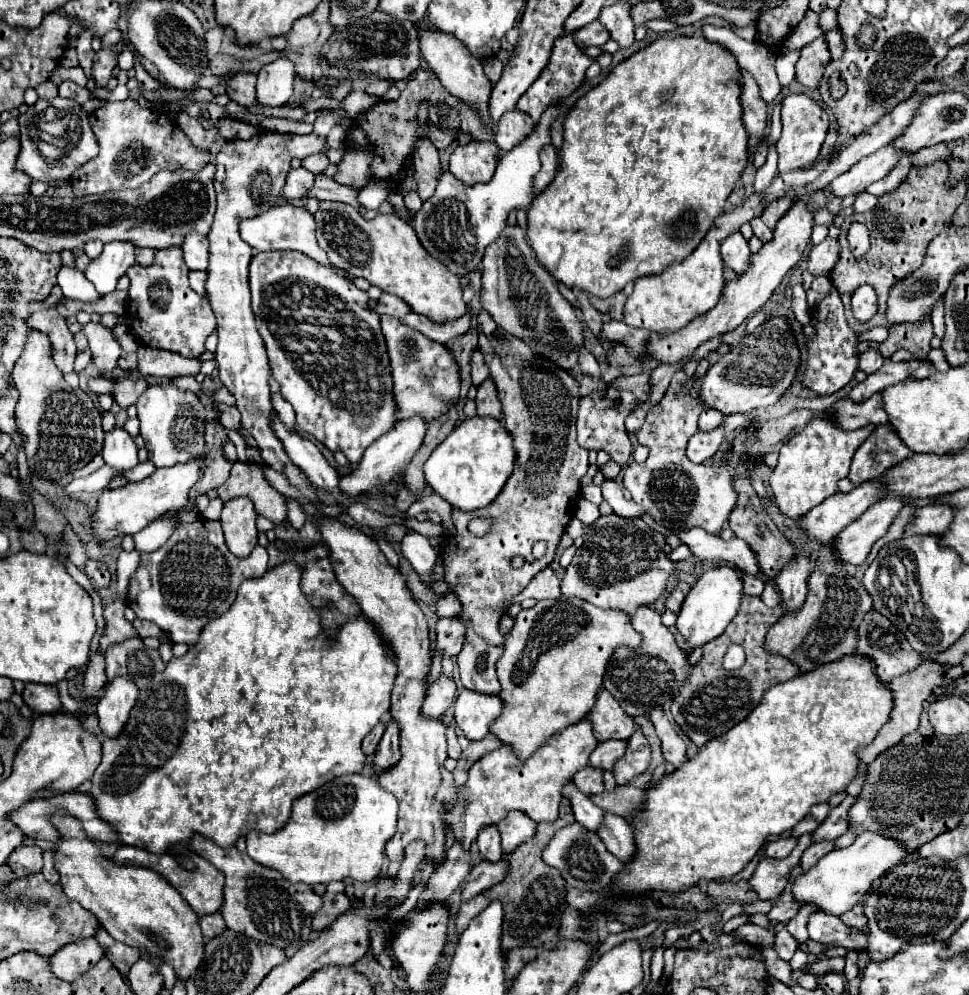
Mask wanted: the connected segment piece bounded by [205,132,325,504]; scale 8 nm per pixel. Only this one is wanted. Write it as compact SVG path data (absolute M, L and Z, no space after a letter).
M259 132L249 140L229 140L223 144L215 158L215 192L217 192L217 212L213 226L209 230L211 242L211 260L207 268L207 284L205 290L209 294L211 308L217 318L217 334L219 344L215 350L215 360L219 368L219 380L223 386L235 396L237 410L241 412L243 428L255 438L261 458L273 470L281 472L289 478L291 486L295 486L305 498L313 504L319 504L317 490L309 482L307 474L299 470L291 458L287 456L283 442L279 442L277 434L271 428L271 418L275 416L271 404L269 390L269 358L267 348L261 334L255 328L255 318L251 312L251 294L249 294L249 264L251 264L251 246L241 240L239 224L245 218L255 218L263 214L271 206L283 204L281 190L285 186L287 172L291 170L293 158L305 158L309 154L321 152L325 146L325 138L317 134L297 136L297 134L275 134L275 132Z

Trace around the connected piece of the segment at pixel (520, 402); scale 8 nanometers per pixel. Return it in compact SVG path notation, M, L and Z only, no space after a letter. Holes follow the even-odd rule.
M483 310L477 316L477 332L479 332L479 350L485 356L485 364L489 366L491 380L495 382L497 392L499 392L499 400L503 404L503 416L505 416L503 424L515 436L517 462L515 462L515 472L511 474L511 480L507 480L507 488L503 488L503 492L499 492L499 500L495 500L495 504L489 504L487 508L479 508L479 510L471 510L471 512L463 512L459 508L451 510L451 520L453 520L455 532L443 534L443 544L441 544L439 552L441 552L443 566L445 566L445 582L451 586L451 592L461 602L459 620L465 626L465 644L457 656L461 682L467 690L497 694L501 690L501 686L499 686L495 664L497 664L499 656L503 654L503 642L505 642L505 634L499 630L501 618L507 614L505 602L511 602L529 584L529 580L537 572L541 572L543 568L547 568L553 562L555 548L557 548L569 520L573 518L577 502L579 502L581 478L585 476L585 472L589 468L589 462L587 462L589 450L579 448L577 440L575 440L575 418L577 418L577 406L581 400L579 382L563 368L551 370L551 368L533 366L531 356L529 356L529 346L515 336L495 334L495 320L491 320L491 316L487 316L487 312L483 312ZM475 516L495 518L493 528L483 538L467 536L467 522ZM537 540L547 542L547 552L543 558L533 558L531 548ZM513 556L525 556L527 564L523 568L511 568L509 560Z

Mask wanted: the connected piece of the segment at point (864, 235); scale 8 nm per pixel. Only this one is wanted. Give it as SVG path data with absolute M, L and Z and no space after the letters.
M853 222L851 228L849 228L849 234L847 234L847 240L849 240L849 248L853 252L853 256L857 260L861 260L869 246L871 246L871 240L869 240L869 230L865 224L859 224L859 222Z

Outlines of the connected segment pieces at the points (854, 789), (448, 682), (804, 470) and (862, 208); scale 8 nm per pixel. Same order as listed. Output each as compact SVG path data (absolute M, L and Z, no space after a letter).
M865 763L859 764L859 774L857 774L857 778L851 781L851 784L845 788L847 794L855 797L859 795L866 779L867 768L868 765Z
M441 674L437 682L427 686L425 690L425 702L423 702L421 714L423 718L439 720L453 702L455 702L455 682Z
M821 412L809 420L799 434L793 434L793 438L783 442L779 450L779 462L769 478L775 502L779 504L781 512L787 516L803 516L827 496L839 492L837 480L849 474L855 450L867 440L871 432L871 424L857 430L843 430L829 412Z
M861 192L861 194L857 194L853 208L855 208L855 212L869 212L869 210L873 210L877 204L879 204L879 198L877 198L877 196L867 194L867 192Z

